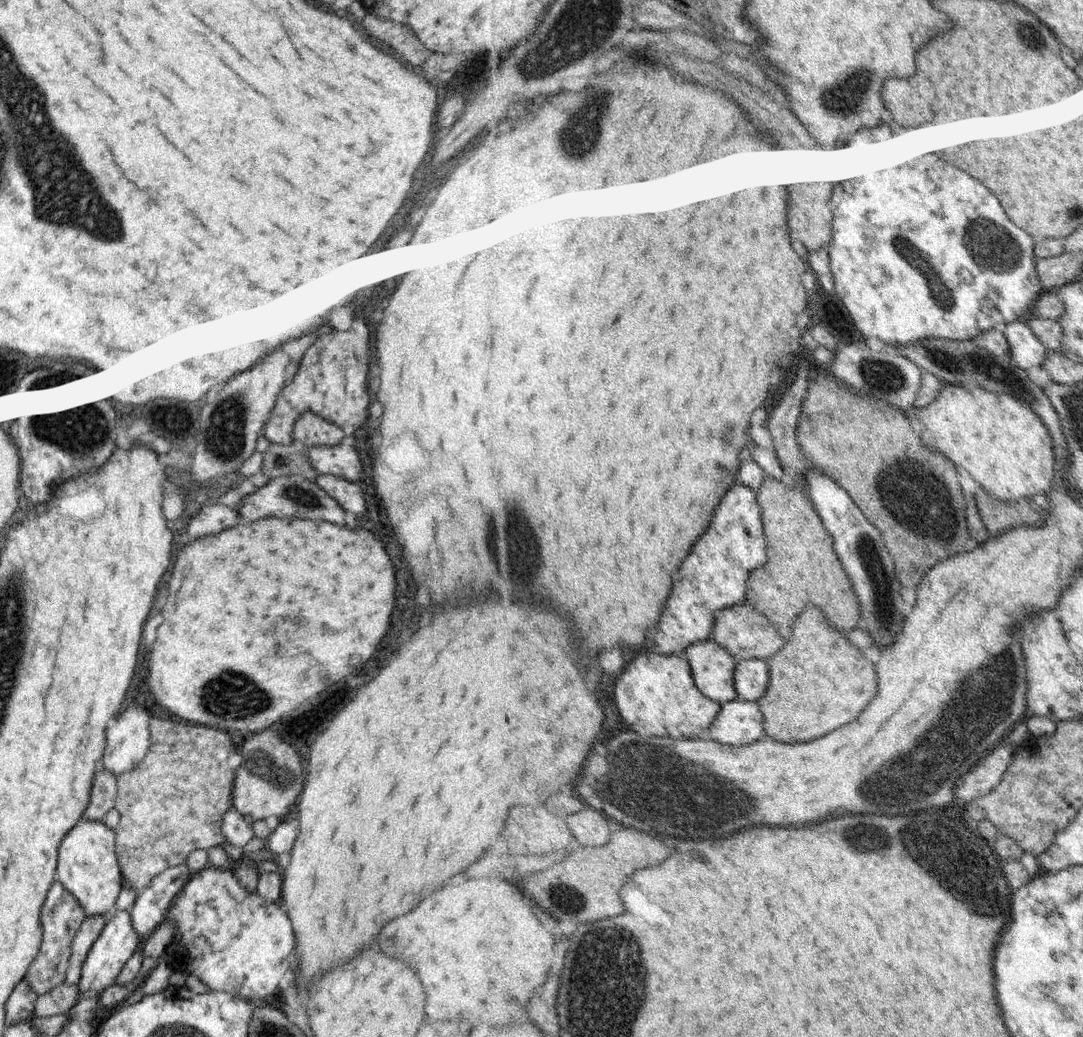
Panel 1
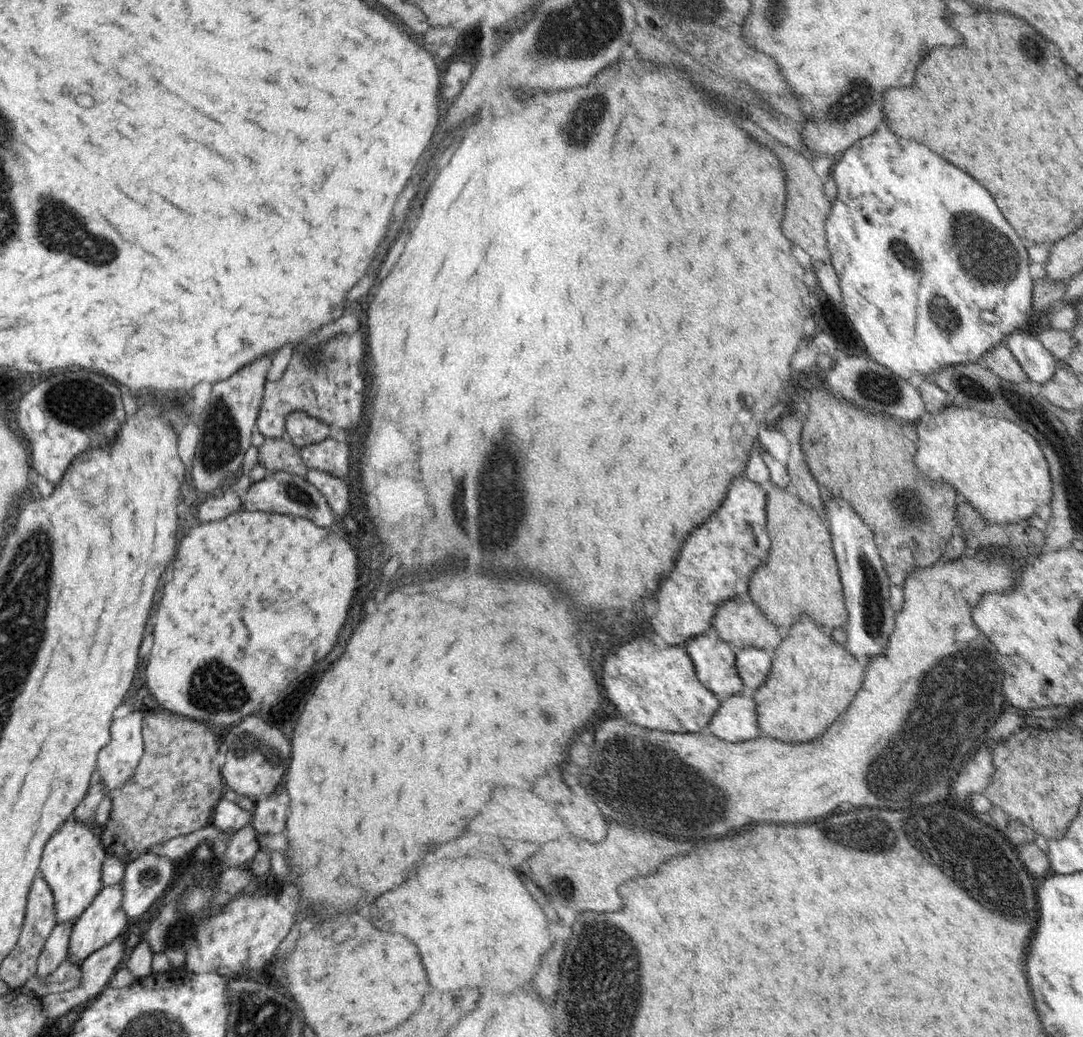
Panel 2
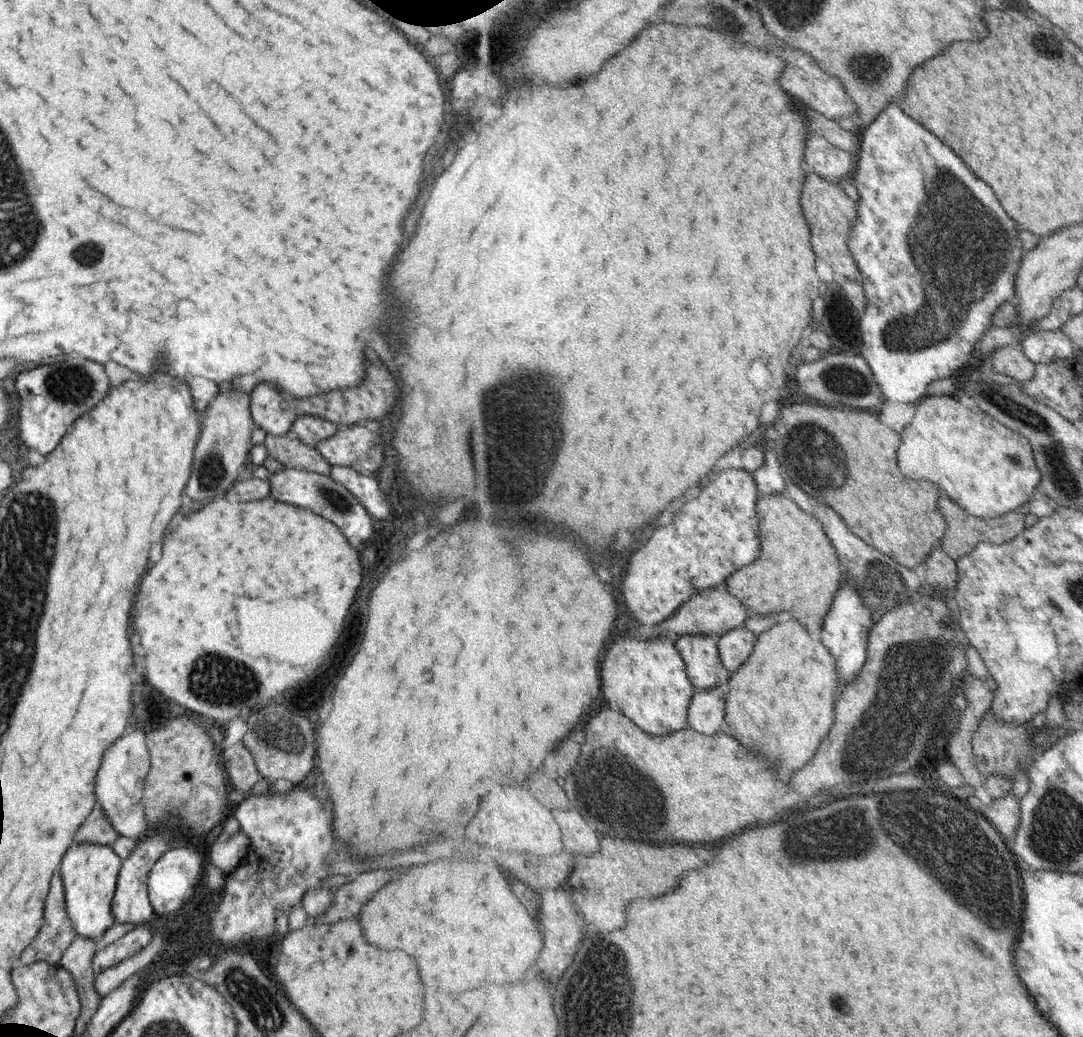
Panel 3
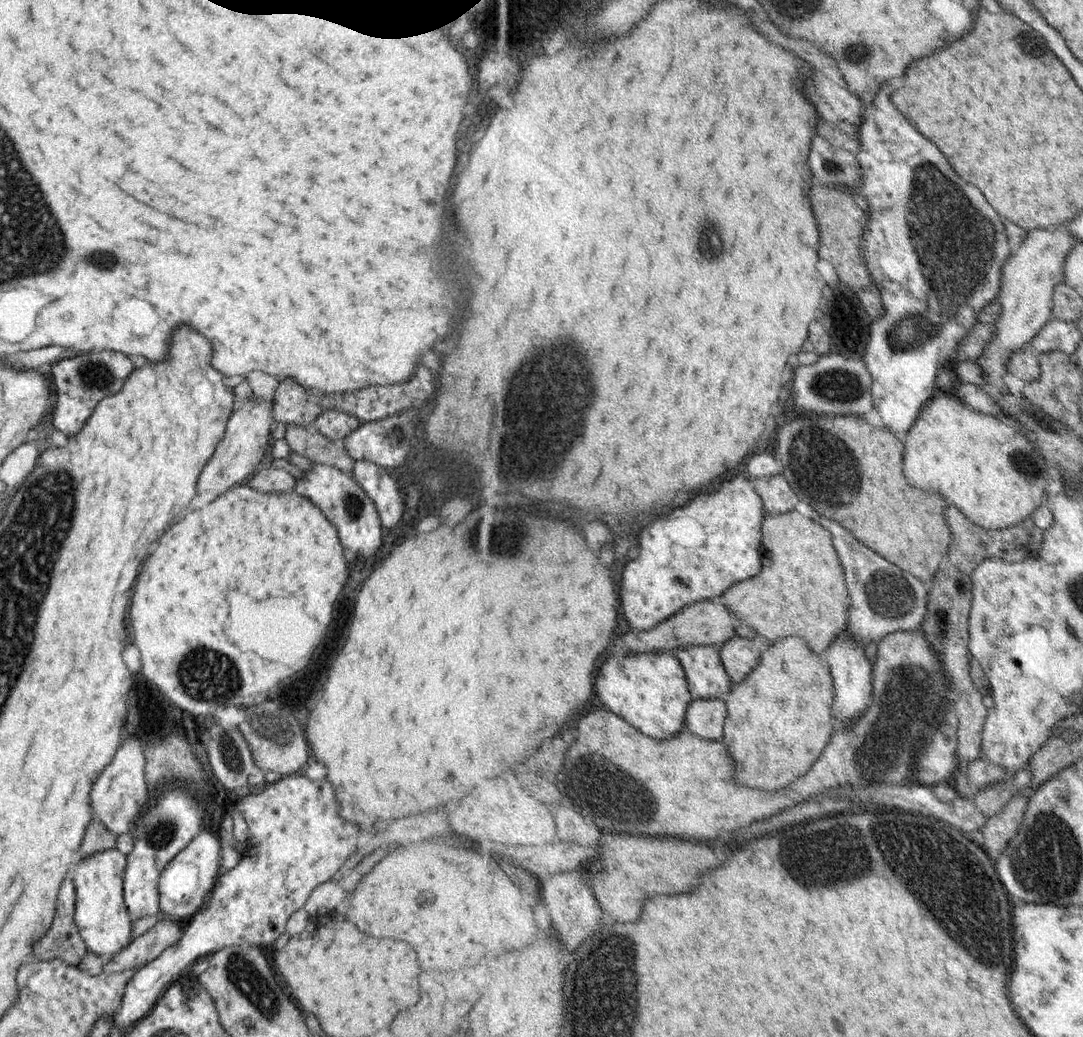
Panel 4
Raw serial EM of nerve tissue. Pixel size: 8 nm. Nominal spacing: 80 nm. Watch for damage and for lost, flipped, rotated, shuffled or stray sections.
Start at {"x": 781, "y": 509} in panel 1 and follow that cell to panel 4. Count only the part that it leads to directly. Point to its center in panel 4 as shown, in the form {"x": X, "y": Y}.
{"x": 803, "y": 593}

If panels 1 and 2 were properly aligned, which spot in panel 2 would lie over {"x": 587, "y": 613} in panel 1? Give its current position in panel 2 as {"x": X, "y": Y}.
{"x": 575, "y": 599}

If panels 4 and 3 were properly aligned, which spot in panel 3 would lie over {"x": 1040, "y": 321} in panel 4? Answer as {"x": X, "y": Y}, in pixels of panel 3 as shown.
{"x": 1036, "y": 325}

